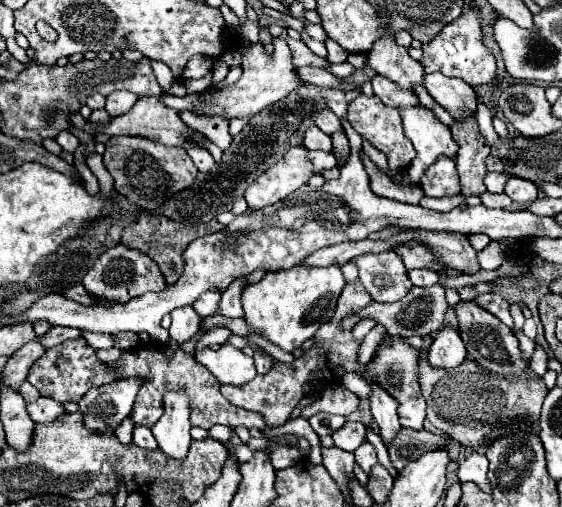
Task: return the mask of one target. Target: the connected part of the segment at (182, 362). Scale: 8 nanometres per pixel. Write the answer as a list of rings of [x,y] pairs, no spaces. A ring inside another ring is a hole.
[[[148,341],[148,343],[134,347],[134,349],[122,351],[122,357],[108,367],[116,373],[116,379],[126,379],[126,377],[140,377],[142,379],[142,387],[138,391],[138,397],[134,401],[134,409],[130,415],[130,419],[134,421],[136,427],[140,427],[140,425],[144,425],[148,429],[154,427],[154,423],[162,417],[162,401],[164,401],[164,395],[168,391],[184,391],[190,397],[190,423],[192,423],[192,427],[212,429],[214,425],[228,425],[228,427],[244,425],[248,429],[256,427],[260,431],[270,427],[270,425],[266,425],[266,419],[260,413],[230,405],[230,401],[226,401],[220,393],[218,379],[202,363],[198,363],[192,355],[184,353],[182,349],[176,349],[174,355],[168,357],[162,343]]]

